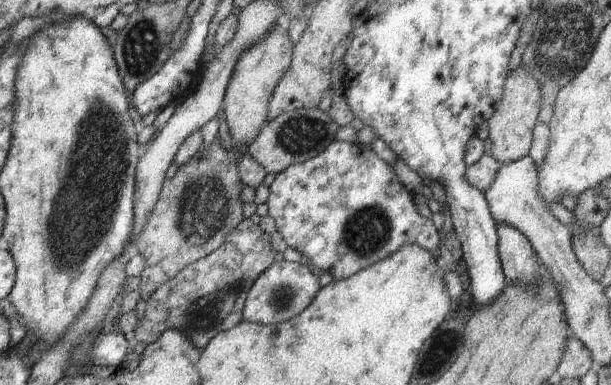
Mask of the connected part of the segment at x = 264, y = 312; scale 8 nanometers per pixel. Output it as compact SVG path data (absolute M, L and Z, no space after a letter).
M285 259L281 262L274 261L251 286L243 308L243 321L261 324L285 322L310 306L320 289L318 277L307 266Z

